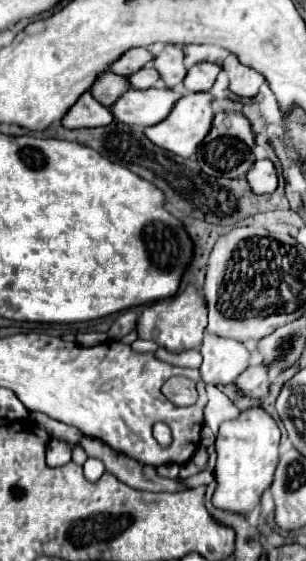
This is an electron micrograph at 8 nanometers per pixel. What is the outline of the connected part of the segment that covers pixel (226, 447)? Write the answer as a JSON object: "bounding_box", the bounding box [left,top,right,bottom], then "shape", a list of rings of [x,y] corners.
{"bounding_box":[212,408,280,516],"shape":[[[250,408],[242,412],[236,420],[224,422],[216,438],[216,490],[212,504],[220,510],[248,516],[258,504],[262,494],[270,488],[274,480],[274,470],[278,466],[278,442],[280,430],[276,422],[264,412],[264,408]]]}

